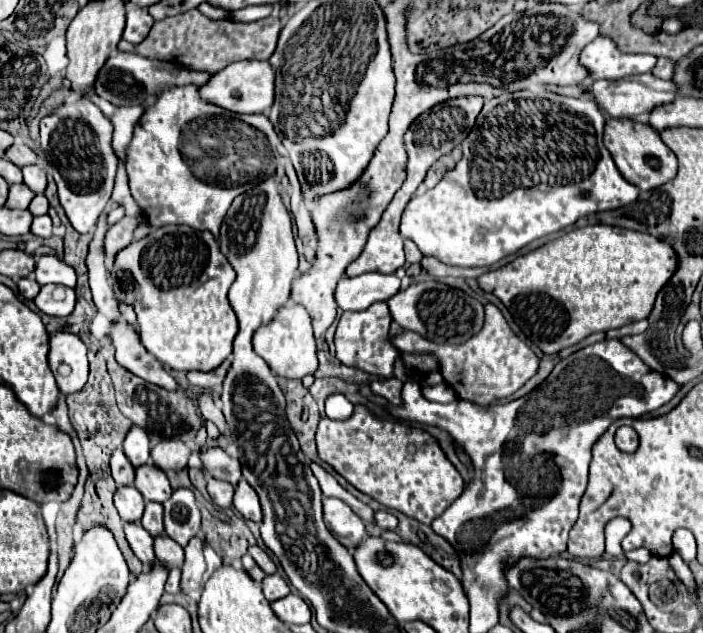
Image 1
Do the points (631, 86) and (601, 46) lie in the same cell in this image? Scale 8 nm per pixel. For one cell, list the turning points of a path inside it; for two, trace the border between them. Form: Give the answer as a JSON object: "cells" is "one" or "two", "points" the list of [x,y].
{"cells":"two","points":[[588,83],[599,80],[617,81],[621,78],[631,77],[632,75],[641,75],[644,73],[652,72]]}

